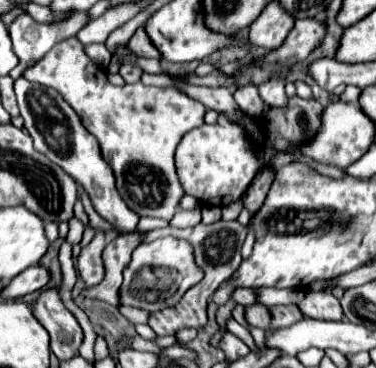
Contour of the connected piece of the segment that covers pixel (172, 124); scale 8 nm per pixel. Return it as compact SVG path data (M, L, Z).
M77 37L59 41L33 67L25 69L23 77L33 83L41 83L45 87L53 87L75 109L75 113L81 117L83 127L97 139L101 157L113 169L115 187L117 187L121 199L129 205L129 209L133 209L135 213L145 215L145 217L161 217L161 219L171 221L171 217L175 215L175 209L179 205L179 199L183 197L181 185L177 183L177 175L175 175L173 155L175 155L175 147L179 145L183 135L187 131L203 125L205 113L203 113L203 105L199 101L187 97L185 93L181 93L175 87L171 87L171 89L147 87L141 81L133 83L133 85L123 85L123 87L111 85L107 81L107 75L101 73L99 65L95 65L87 57L87 53L83 51L83 45L79 43Z

